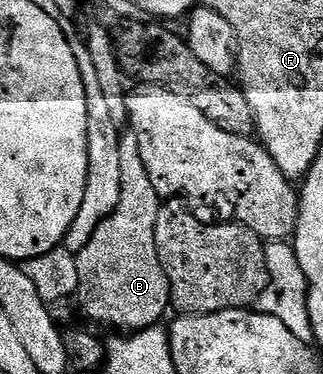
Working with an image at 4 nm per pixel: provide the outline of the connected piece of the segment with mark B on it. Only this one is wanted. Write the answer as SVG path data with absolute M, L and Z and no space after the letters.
M131 133L120 136L120 168L122 169L122 193L114 213L106 217L94 229L94 237L86 241L81 251L75 252L78 271L78 287L75 298L80 299L80 307L96 323L104 327L117 327L117 332L131 333L147 327L155 327L161 322L172 301L172 286L158 261L158 249L154 241L154 225L158 221L158 209L162 202L160 194L150 185L150 173L142 165L142 153L138 149L138 137Z

